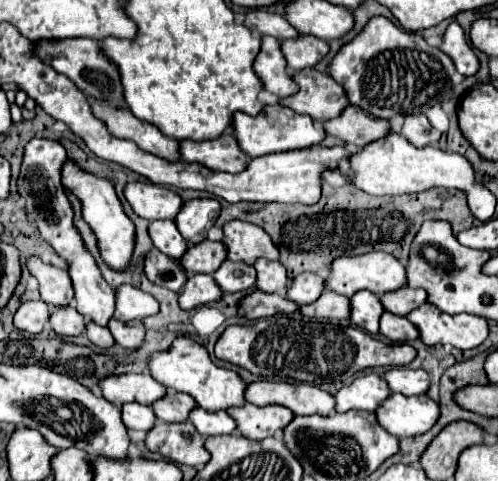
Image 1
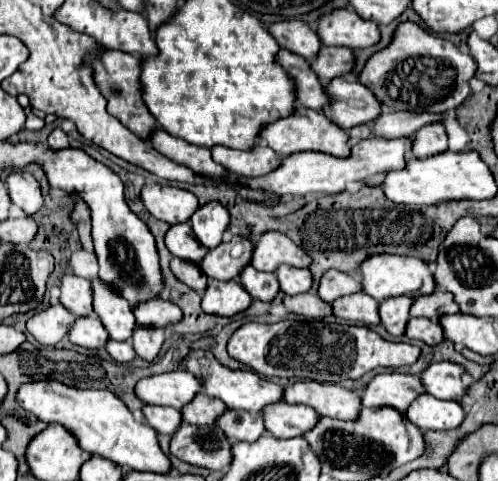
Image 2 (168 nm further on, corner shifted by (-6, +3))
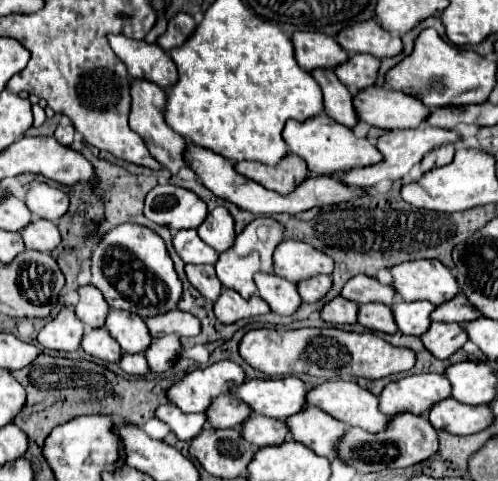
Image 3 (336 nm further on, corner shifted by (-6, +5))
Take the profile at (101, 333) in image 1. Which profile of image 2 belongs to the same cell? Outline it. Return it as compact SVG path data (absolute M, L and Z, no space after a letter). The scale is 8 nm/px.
M108 341L106 343L106 351L110 353L110 357L114 359L114 361L118 361L118 363L132 363L134 359L136 359L136 351L132 349L132 343L130 341L122 341L122 343L118 343L118 341Z

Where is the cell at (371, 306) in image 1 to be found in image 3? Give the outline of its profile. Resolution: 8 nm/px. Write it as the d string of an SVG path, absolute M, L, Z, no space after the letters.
M396 301L392 303L392 315L398 331L404 335L422 335L430 325L430 313L436 305L428 301Z

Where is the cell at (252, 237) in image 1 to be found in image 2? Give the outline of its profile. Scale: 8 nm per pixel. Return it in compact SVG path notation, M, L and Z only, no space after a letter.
M268 231L260 237L254 249L252 265L258 271L276 271L280 265L292 265L292 267L310 267L312 257L304 253L298 245L292 243L290 237L278 231Z

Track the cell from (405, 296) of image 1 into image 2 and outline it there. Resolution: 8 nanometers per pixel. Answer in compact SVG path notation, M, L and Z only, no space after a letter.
M434 291L432 295L424 295L424 297L418 297L410 309L410 315L412 317L428 317L428 319L440 319L442 315L448 315L448 313L458 313L460 307L456 305L454 297L450 291Z

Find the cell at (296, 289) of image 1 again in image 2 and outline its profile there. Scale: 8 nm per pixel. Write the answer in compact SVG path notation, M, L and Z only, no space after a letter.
M330 269L328 273L324 273L322 281L320 281L320 289L318 289L318 295L332 303L336 301L338 297L344 297L344 295L352 295L352 293L360 293L362 291L362 285L358 279L354 279L352 275L348 273L340 273L336 269Z

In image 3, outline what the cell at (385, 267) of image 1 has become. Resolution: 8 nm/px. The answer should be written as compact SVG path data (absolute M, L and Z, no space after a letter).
M414 259L390 267L392 287L396 295L404 301L426 299L434 305L440 305L460 289L454 275L436 259Z

